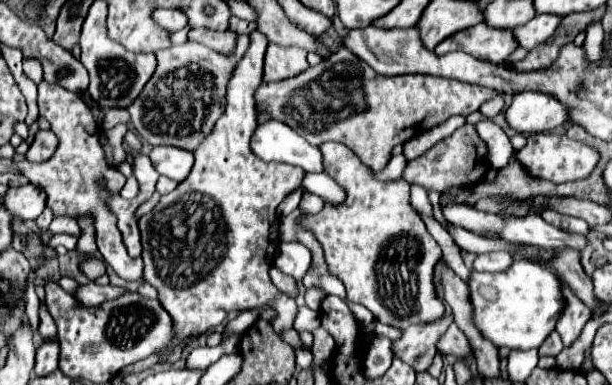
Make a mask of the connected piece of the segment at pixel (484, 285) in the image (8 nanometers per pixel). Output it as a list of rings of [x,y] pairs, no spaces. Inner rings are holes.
[[[516,259],[508,271],[478,273],[472,271],[470,301],[474,307],[474,323],[484,337],[496,347],[508,349],[538,349],[554,331],[558,315],[562,313],[562,283],[558,275],[536,263]]]

